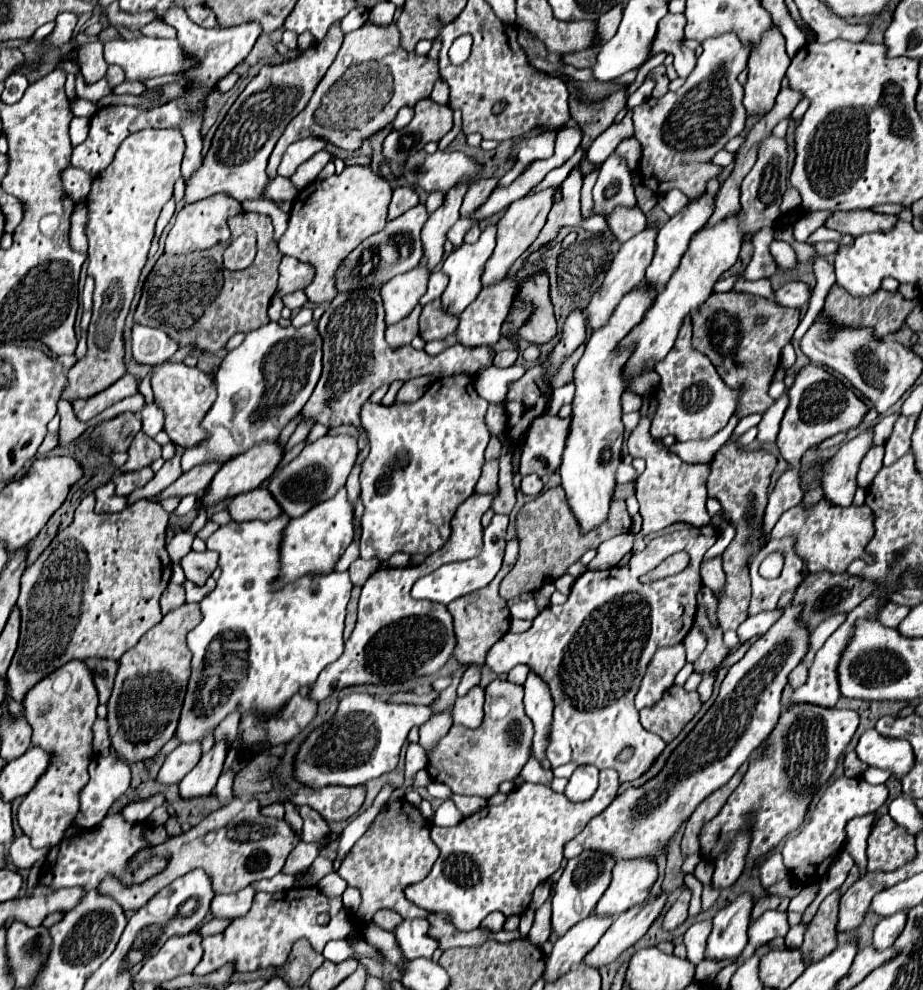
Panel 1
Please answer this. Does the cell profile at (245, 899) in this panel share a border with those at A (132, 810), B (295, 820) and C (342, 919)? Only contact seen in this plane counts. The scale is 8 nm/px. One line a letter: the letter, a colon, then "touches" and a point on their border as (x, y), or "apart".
A: apart
B: apart
C: touches (248, 910)

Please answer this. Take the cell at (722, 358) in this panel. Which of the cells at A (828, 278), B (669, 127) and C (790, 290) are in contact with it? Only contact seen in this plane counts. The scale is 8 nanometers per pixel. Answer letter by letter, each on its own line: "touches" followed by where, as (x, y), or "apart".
A: touches (794, 331)
B: apart
C: touches (783, 306)

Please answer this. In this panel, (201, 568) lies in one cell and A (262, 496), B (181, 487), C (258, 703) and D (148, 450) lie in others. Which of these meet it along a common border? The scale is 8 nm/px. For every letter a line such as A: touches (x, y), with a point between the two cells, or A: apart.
A: apart
B: apart
C: touches (216, 553)
D: apart

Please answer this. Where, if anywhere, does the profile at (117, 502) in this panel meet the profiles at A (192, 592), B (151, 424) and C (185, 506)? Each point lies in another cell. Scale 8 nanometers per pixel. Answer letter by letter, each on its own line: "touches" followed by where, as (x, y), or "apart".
A: apart
B: apart
C: apart

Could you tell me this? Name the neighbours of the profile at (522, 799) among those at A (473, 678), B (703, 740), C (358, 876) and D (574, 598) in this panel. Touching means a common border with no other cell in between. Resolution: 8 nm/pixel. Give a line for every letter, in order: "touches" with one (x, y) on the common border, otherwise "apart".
A: apart
B: touches (586, 824)
C: touches (425, 877)
D: touches (614, 769)

